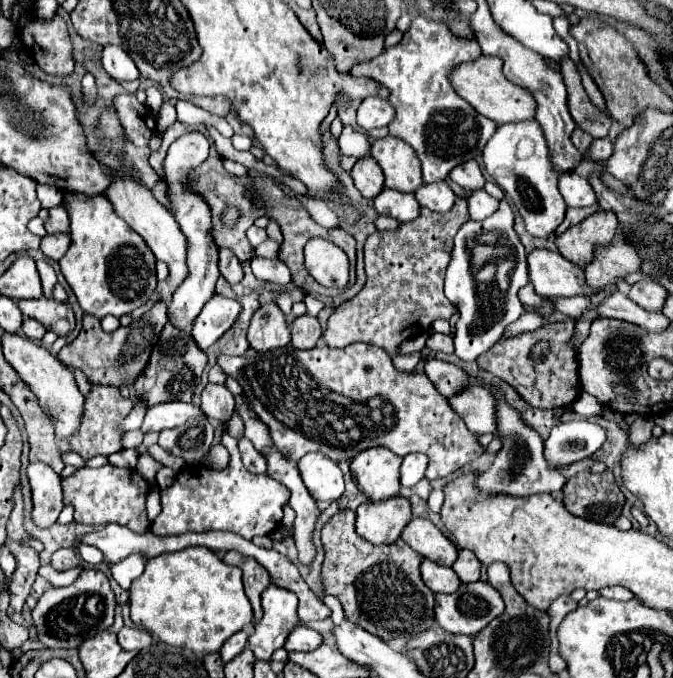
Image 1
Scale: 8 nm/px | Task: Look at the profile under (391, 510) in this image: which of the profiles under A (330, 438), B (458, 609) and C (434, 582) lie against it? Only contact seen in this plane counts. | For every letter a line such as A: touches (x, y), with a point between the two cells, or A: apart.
A: apart
B: apart
C: apart

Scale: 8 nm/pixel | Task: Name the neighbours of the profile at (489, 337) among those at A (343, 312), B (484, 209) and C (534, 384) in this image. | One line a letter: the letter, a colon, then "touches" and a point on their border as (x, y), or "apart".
A: touches (447, 266)
B: touches (487, 216)
C: touches (488, 349)

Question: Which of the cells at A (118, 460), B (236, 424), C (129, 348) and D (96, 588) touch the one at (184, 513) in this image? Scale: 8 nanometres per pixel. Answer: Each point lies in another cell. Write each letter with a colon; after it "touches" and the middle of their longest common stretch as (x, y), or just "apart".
A: apart
B: touches (230, 435)
C: apart
D: apart

